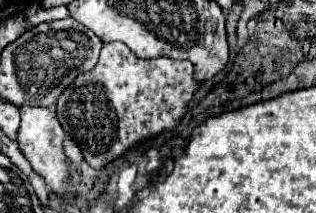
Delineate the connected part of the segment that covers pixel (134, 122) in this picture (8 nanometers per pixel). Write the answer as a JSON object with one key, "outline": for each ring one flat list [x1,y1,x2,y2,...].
{"outline":[[107,42,101,48,101,56,93,72,77,76,75,82,67,88,67,92,59,96,57,118,63,130,81,148,85,162,95,170,103,170,107,164,115,162,117,158,123,158,137,144,151,140,165,130,173,130,187,114,189,102,193,94,199,90,199,86,201,82,193,80,193,62,189,60,171,60,171,58,141,60,123,42]]}

